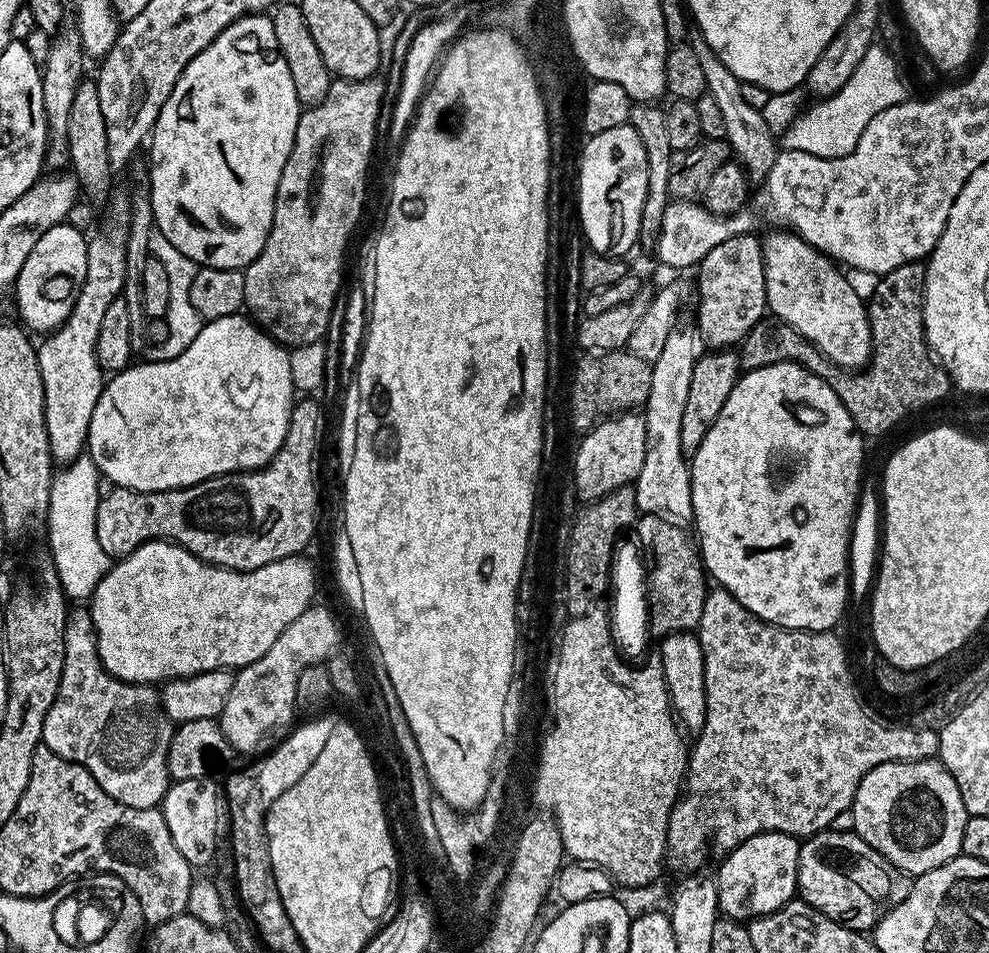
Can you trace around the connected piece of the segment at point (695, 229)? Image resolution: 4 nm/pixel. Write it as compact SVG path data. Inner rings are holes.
M672 200L666 206L666 214L662 214L662 226L655 238L654 249L656 248L656 256L662 263L669 264L672 268L688 268L691 264L692 267L699 265L700 260L706 258L706 254L710 254L710 250L714 250L714 246L726 242L726 238L752 234L756 231L756 216L751 210L736 212L732 216L716 216L713 212L708 211L703 203L690 200Z

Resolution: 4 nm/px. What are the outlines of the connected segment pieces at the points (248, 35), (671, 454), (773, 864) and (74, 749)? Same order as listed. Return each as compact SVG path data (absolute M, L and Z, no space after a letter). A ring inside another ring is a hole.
M253 14L236 20L202 54L198 54L182 70L170 98L166 98L166 106L158 114L156 124L152 127L150 145L152 144L152 156L150 155L150 182L152 183L151 200L153 204L153 218L155 231L166 234L167 240L178 246L186 258L190 258L201 268L239 268L248 267L258 254L262 254L262 246L266 246L266 238L270 234L270 226L274 218L274 206L278 194L278 182L282 178L282 170L286 166L286 158L290 158L290 150L294 146L294 134L298 130L298 118L302 111L302 105L298 102L298 94L294 94L294 82L290 78L290 69L286 66L286 58L278 50L278 38L274 38L274 26L271 15Z
M673 328L670 338L666 338L666 346L662 346L662 354L651 361L650 398L642 409L646 422L646 458L634 485L636 507L641 513L665 518L692 516L692 470L689 457L682 454L682 413L690 395L694 366L702 355L702 341L689 328Z
M763 832L727 853L720 864L720 869L714 873L716 893L720 903L720 912L729 920L747 922L756 916L765 916L776 912L783 904L789 904L797 895L798 889L798 854L801 841L785 832Z
M76 606L69 611L68 621L64 624L64 641L66 654L62 658L62 678L54 706L50 706L50 714L46 714L46 722L42 726L43 747L90 770L90 774L94 774L94 782L98 782L110 798L135 808L157 807L170 783L168 751L174 731L174 723L161 704L161 693L151 684L128 684L111 678L92 680L94 631L92 613L87 607Z

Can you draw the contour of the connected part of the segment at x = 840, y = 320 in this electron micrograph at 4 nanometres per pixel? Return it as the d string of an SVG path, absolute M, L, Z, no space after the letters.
M776 230L761 239L768 312L782 324L789 324L802 338L806 338L832 364L845 370L860 370L872 359L872 327L868 321L866 301L854 294L845 273L832 257L810 246L791 230Z

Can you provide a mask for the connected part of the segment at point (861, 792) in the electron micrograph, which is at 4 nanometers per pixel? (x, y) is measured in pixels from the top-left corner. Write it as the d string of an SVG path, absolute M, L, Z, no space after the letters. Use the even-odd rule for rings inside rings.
M939 759L890 761L870 769L858 786L856 796L852 799L851 810L854 812L856 835L909 877L918 877L961 855L962 830L969 814L964 809L962 794L954 778L945 770Z

